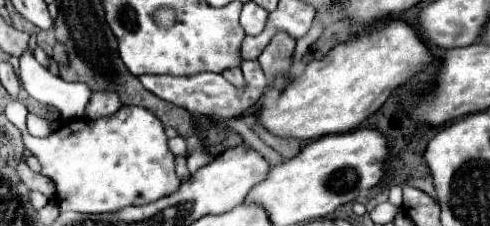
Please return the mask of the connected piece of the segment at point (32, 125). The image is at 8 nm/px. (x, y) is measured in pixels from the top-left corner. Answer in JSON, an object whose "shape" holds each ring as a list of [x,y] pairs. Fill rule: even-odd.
{"shape":[[[29,114],[27,116],[27,128],[33,136],[47,136],[49,132],[53,132],[53,122],[47,118],[41,118],[37,114]]]}

